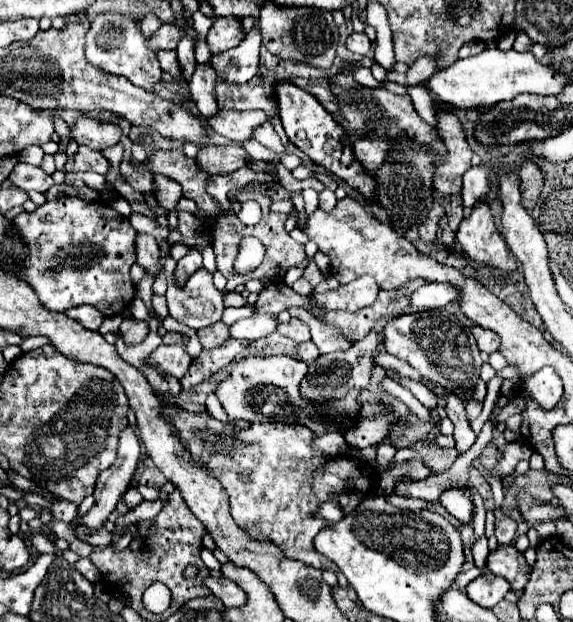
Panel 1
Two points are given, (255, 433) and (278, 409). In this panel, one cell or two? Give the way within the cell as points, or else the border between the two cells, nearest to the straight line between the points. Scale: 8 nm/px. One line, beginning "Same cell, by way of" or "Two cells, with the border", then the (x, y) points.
Two cells, with the border (251, 423), (279, 422), (302, 425), (308, 427), (314, 434), (316, 434)

